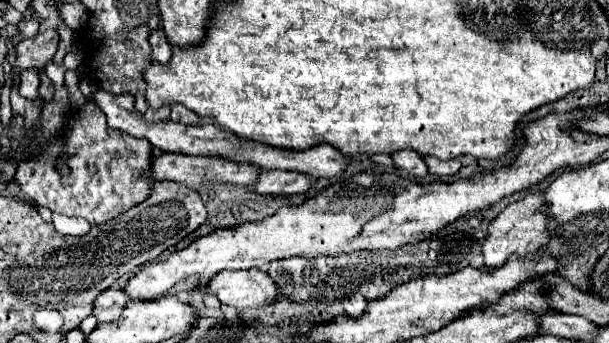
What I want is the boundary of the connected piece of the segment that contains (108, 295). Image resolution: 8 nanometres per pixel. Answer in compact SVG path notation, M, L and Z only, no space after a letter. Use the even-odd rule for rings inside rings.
M107 288L93 302L93 316L97 318L99 324L107 324L107 322L119 320L121 318L121 310L125 308L125 302L127 302L127 296L125 296L123 290Z

